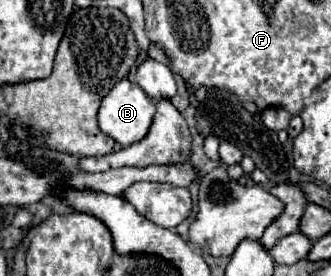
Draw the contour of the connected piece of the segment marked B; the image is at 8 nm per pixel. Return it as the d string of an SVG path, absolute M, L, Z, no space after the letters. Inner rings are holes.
M120 80L108 92L108 96L102 100L100 110L98 110L98 124L100 124L100 130L104 134L108 134L110 138L114 138L118 144L132 146L148 134L152 120L154 120L154 114L156 114L154 100L150 100L138 84L134 84L130 80Z

